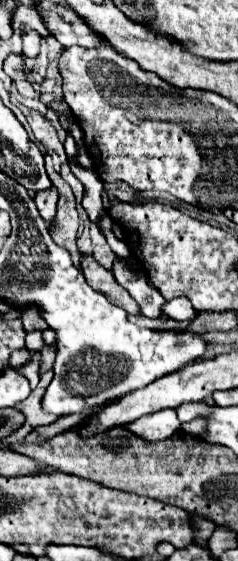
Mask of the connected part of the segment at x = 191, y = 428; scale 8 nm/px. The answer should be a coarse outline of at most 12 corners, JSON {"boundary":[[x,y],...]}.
{"boundary":[[192,420],[182,424],[182,430],[196,436],[206,430],[206,420]]}

